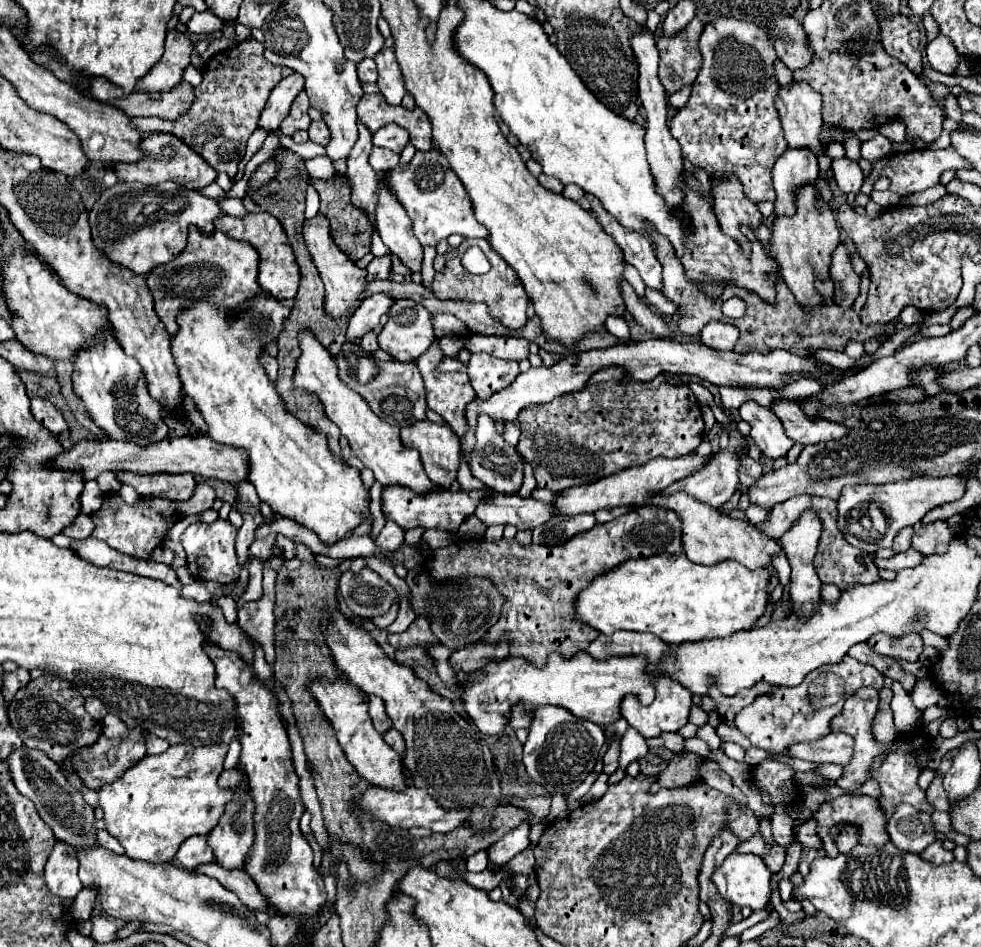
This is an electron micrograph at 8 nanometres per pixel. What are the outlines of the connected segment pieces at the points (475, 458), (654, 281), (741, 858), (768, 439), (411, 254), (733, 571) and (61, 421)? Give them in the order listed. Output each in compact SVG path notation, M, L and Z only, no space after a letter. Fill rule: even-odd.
M478 417L476 427L476 449L470 457L470 469L472 475L486 483L486 487L498 491L498 493L518 493L522 487L522 461L518 459L518 451L504 441L502 435L496 433L494 421L490 417ZM514 489L514 491L512 491Z
M586 193L586 199L590 201L592 215L598 217L604 231L608 235L612 235L616 239L616 243L622 247L624 259L640 271L640 277L644 279L644 283L648 287L660 289L660 283L662 283L660 271L662 271L662 267L660 267L660 263L654 255L654 247L650 245L650 241L642 233L636 233L634 229L624 229L624 225L620 225L620 221L616 221L616 217L612 217L600 205L600 201L596 201L596 197Z
M732 853L714 871L712 881L726 901L756 911L770 901L770 877L762 857Z
M746 401L738 411L740 419L748 421L752 427L750 437L758 443L760 451L770 459L786 455L788 449L794 445L794 441L788 441L788 435L784 433L780 419L768 407L758 405L756 401Z
M384 185L378 187L378 209L376 209L376 229L384 245L394 253L412 273L422 269L422 245L412 233L412 221L404 207L392 197Z
M658 553L648 559L624 561L624 565L618 565L612 573L594 577L576 597L572 611L578 623L604 635L612 635L618 629L644 631L672 645L680 645L728 637L742 629L750 629L764 613L768 599L766 587L766 569L750 571L736 561L722 561L708 567L692 563L684 553Z
M32 397L32 415L42 427L46 427L54 435L68 429L68 423L66 423L62 411L54 403L50 403L42 397Z

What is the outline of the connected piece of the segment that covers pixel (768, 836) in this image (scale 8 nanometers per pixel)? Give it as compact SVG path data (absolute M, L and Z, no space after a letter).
M762 817L762 819L760 819L760 835L768 841L770 847L776 845L774 835L772 835L772 819L770 819L770 817Z

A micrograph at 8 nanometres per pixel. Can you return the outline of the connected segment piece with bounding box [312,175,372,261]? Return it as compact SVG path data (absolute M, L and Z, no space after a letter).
M336 175L330 181L320 181L320 179L312 179L312 185L316 187L316 191L320 193L320 215L326 215L330 221L330 233L334 243L352 259L358 261L362 259L366 253L370 253L370 235L372 235L372 223L368 221L368 217L358 211L352 203L350 203L350 185L346 181L344 175Z

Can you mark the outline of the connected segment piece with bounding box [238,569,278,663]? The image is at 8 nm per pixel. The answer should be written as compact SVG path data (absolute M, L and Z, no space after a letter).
M268 569L264 571L264 595L262 599L254 601L254 603L244 603L238 609L238 623L244 627L244 631L260 643L260 647L266 653L266 661L272 663L274 659L274 627L276 627L276 619L274 619L274 595L270 595L270 589L274 589L274 579L276 579L278 571Z

